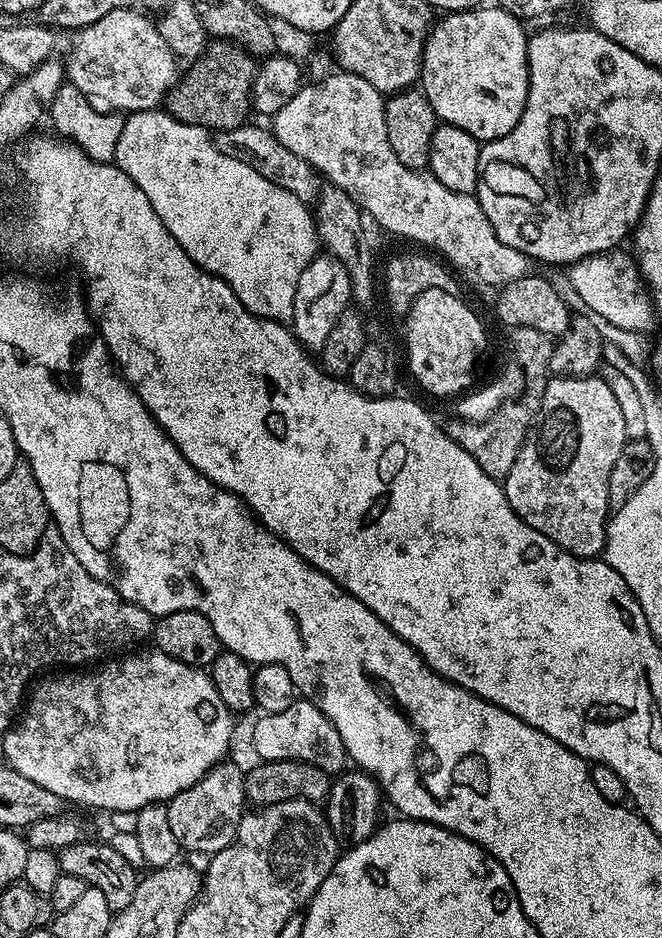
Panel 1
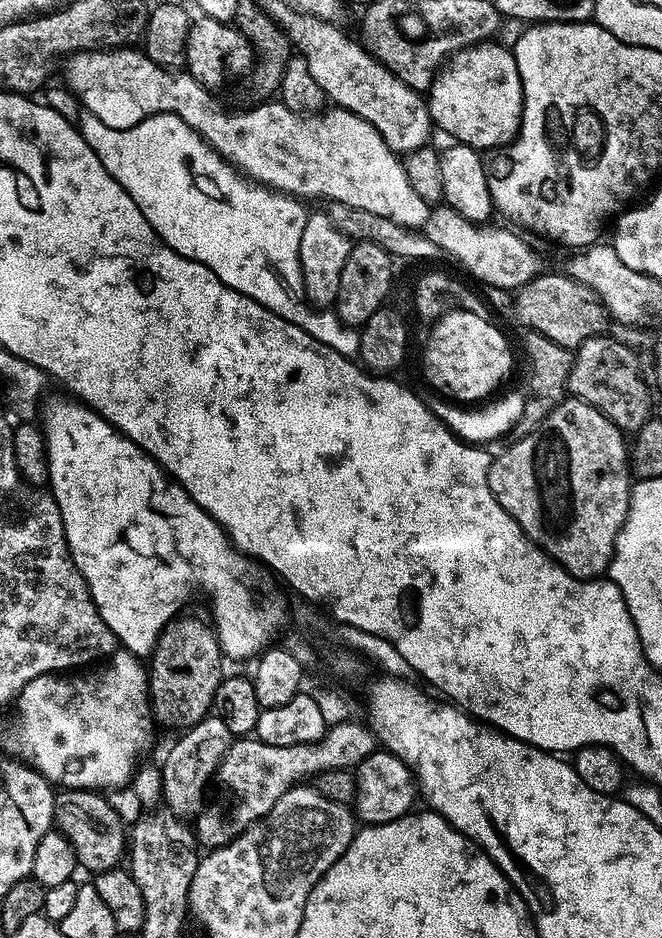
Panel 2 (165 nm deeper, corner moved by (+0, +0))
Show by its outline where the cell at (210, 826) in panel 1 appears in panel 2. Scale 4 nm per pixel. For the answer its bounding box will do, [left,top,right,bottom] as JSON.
[162,714,234,818]

